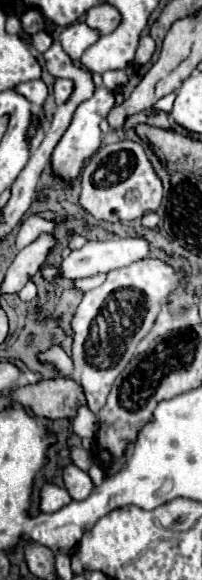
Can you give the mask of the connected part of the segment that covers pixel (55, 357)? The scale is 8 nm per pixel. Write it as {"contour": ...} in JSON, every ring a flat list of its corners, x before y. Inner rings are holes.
{"contour":[[60,346,50,348,48,352,40,354,40,358,42,358,42,360,46,360,46,362,50,362,50,364,54,364,54,366,56,366,56,370,58,370,62,376,72,374,72,368,74,368,72,358,70,358,70,356,68,356]]}

